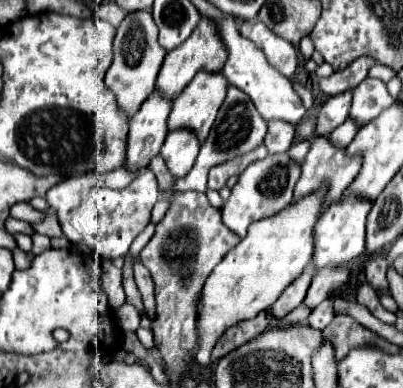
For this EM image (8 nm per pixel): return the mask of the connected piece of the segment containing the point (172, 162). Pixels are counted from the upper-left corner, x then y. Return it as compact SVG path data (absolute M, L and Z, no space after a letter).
M177 129L169 133L161 147L161 157L165 159L165 165L175 179L181 179L191 171L197 153L199 153L199 141L195 133L187 129Z

